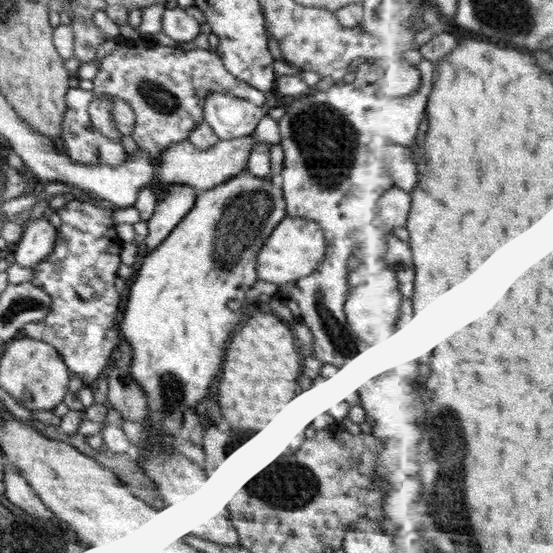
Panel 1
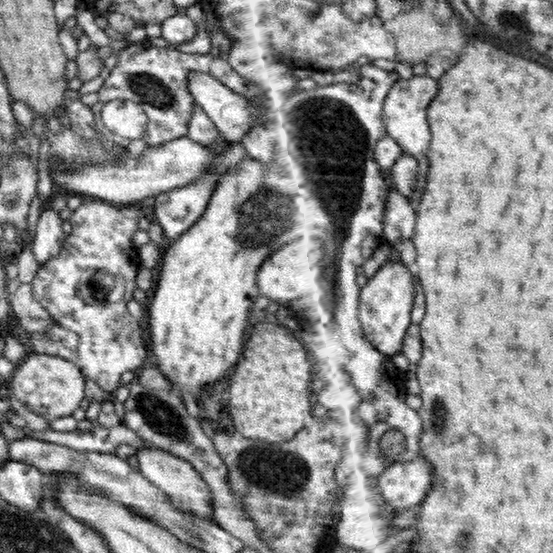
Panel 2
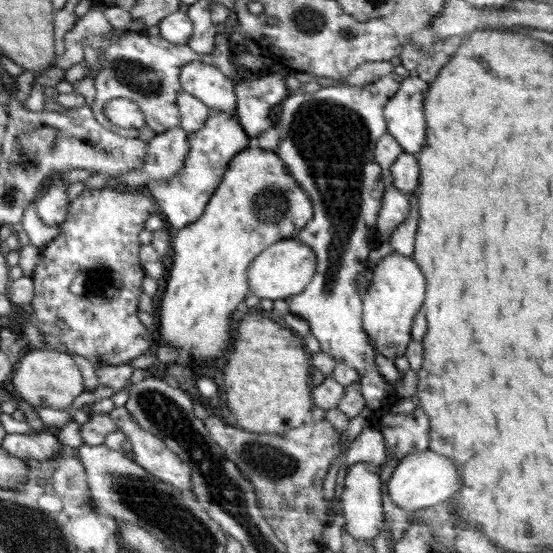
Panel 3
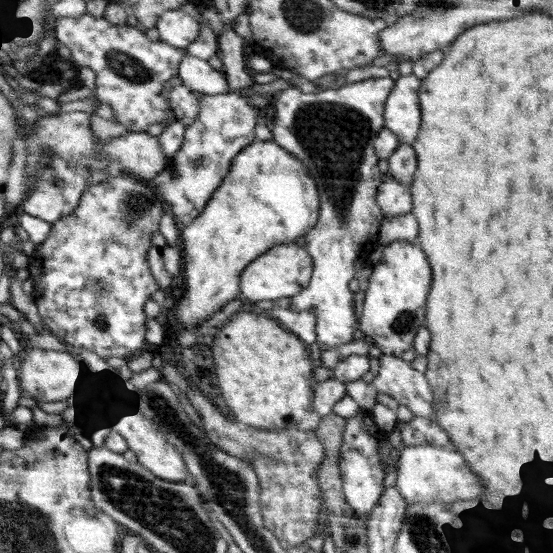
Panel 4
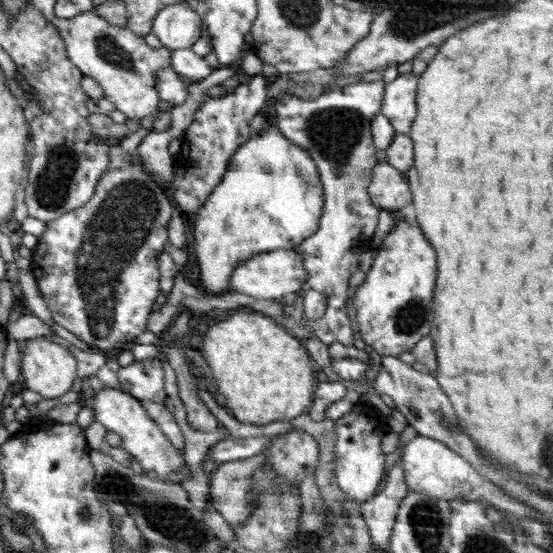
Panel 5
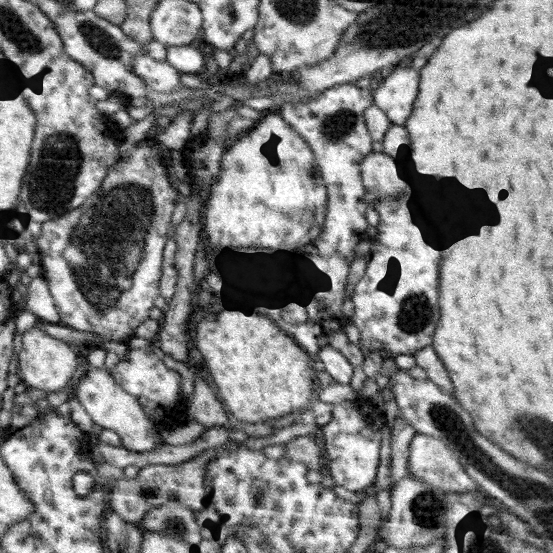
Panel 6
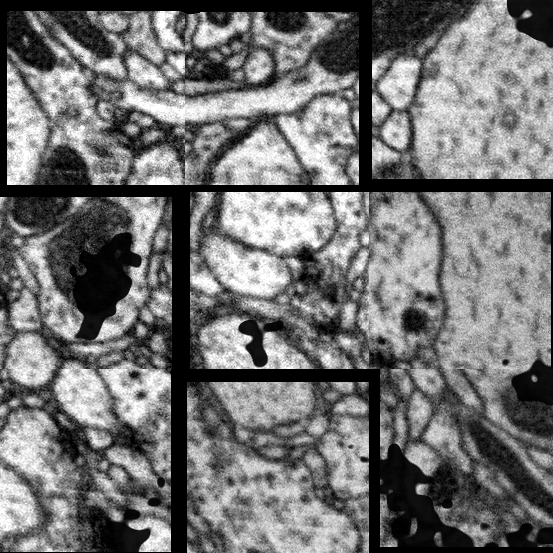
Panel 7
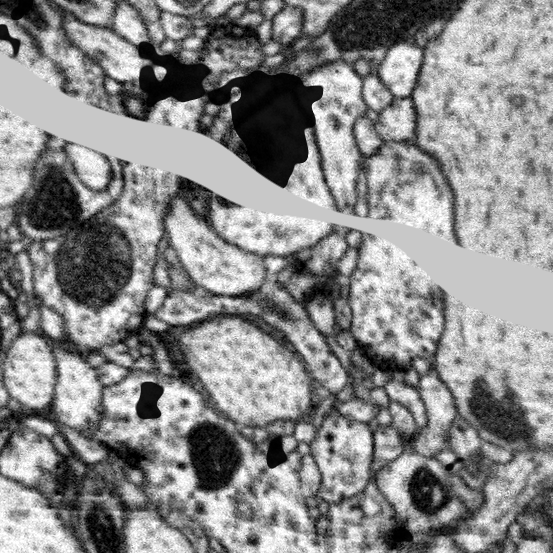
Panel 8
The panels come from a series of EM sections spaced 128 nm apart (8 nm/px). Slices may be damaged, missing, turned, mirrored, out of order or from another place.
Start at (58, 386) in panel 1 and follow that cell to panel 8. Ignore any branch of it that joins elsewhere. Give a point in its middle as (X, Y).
(30, 374)

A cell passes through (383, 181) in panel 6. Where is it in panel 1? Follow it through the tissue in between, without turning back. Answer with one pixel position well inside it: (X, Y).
(395, 206)

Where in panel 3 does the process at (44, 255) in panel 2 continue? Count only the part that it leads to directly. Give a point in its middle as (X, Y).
(52, 205)

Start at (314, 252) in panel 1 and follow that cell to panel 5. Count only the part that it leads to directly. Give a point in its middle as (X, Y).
(272, 274)

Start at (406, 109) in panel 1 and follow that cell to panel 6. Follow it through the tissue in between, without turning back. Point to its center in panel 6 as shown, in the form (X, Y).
(396, 97)

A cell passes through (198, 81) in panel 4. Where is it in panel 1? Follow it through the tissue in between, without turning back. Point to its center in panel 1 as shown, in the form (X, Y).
(230, 118)

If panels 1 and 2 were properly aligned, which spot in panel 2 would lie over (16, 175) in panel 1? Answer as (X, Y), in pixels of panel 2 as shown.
(23, 183)

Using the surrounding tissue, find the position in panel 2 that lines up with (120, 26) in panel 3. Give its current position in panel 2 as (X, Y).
(121, 30)

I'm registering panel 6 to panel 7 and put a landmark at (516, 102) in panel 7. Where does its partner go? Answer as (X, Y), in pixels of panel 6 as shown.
(514, 107)

